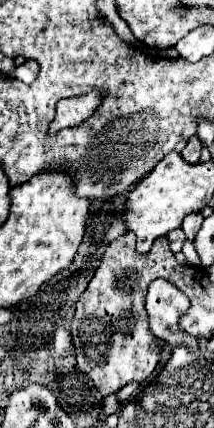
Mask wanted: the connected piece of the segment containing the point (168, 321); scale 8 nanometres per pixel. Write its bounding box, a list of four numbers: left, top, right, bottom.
[146,279,193,353]

